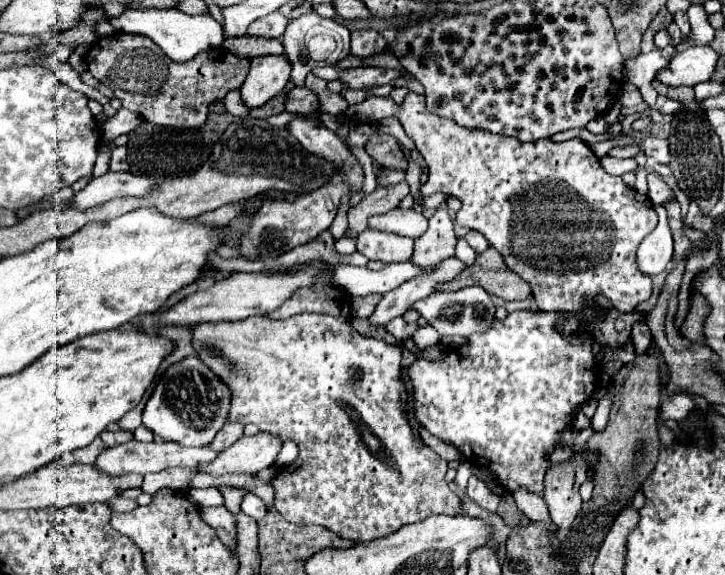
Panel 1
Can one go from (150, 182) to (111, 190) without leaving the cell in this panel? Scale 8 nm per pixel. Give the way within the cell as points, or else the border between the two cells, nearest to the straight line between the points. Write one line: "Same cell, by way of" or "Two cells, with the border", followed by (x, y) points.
Same cell, by way of (130, 187)

